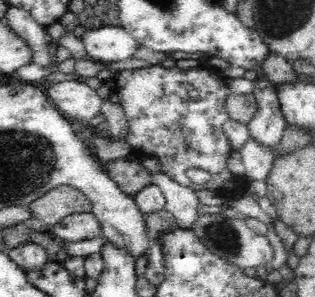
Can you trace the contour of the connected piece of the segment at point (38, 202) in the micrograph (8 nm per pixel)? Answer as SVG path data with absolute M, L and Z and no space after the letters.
M58 185L48 193L35 198L28 205L32 216L40 220L45 228L49 228L62 221L67 216L76 213L91 213L90 200L75 187Z

